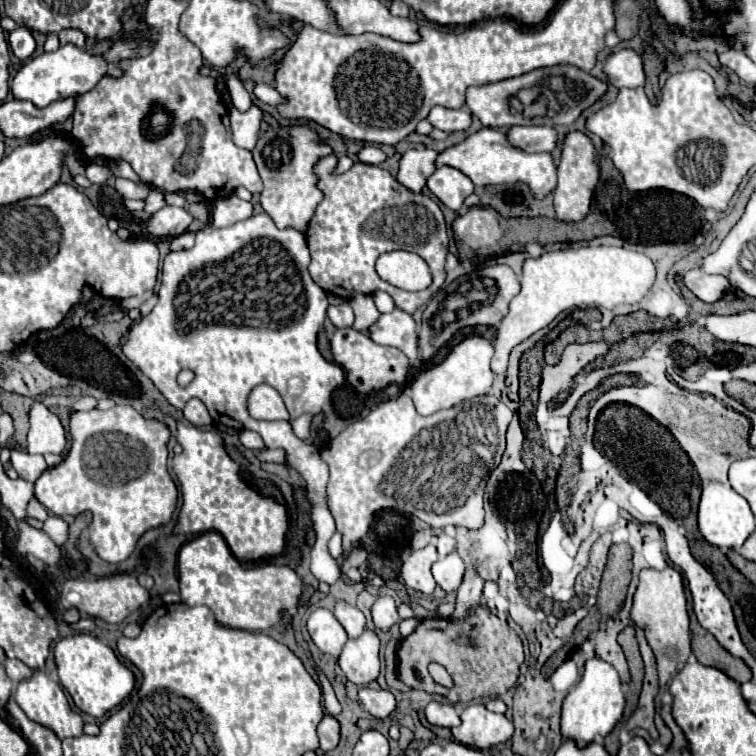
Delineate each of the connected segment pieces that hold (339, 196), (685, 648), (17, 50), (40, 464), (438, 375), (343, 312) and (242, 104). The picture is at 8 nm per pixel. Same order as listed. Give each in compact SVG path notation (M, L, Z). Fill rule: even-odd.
M335 154L323 156L315 166L313 174L317 176L317 188L323 192L323 200L317 204L315 214L305 232L311 264L309 274L317 286L325 292L351 300L353 294L373 294L385 290L395 300L395 306L407 314L413 314L425 306L431 296L445 282L445 256L447 256L447 230L443 212L435 200L425 194L415 194L397 184L397 180L383 168L355 162L353 168L341 176L333 174L337 164ZM399 226L401 234L395 234ZM391 250L409 250L417 252L429 266L433 274L433 284L421 292L405 292L387 282L383 282L375 272L375 260L383 252Z
M667 566L665 570L641 570L639 586L633 594L633 608L631 608L631 622L645 632L649 646L653 648L657 670L659 670L659 686L667 690L667 682L671 676L683 666L691 654L691 640L689 640L689 616L687 616L687 600L683 592L681 574Z
M29 28L13 30L13 32L9 34L9 44L11 44L13 54L15 54L19 60L27 60L27 58L33 54L33 50L35 50L35 40L33 40Z
M19 450L11 452L11 464L13 464L15 472L19 474L19 478L23 478L27 482L35 482L47 470L43 456L31 456L31 454L19 452Z
M479 336L465 338L461 344L457 344L441 364L421 372L413 380L411 398L413 398L413 404L415 404L417 412L421 416L429 416L437 410L451 408L451 406L455 406L463 400L471 400L471 398L489 394L493 378L495 378L495 374L489 368L491 356L493 356L493 344L479 338Z
M347 302L329 306L327 316L329 316L329 320L333 322L335 328L349 328L353 324L353 310L351 310L351 306Z
M231 72L225 76L225 86L229 90L229 96L231 96L231 102L233 106L239 110L239 112L247 112L249 106L251 106L251 94L243 88L241 80L239 80L239 74L237 72Z

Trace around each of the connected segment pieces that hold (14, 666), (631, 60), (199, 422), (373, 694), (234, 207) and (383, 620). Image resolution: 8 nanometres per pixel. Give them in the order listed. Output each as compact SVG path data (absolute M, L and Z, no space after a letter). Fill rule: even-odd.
M7 660L5 662L5 672L15 684L19 684L23 680L29 680L33 676L33 670L29 666L25 666L21 660Z
M631 48L617 50L613 56L609 56L603 70L609 74L609 84L617 88L637 88L645 84L643 58Z
M193 398L193 400L189 400L189 402L185 404L183 416L185 416L187 422L191 422L193 426L199 426L199 428L211 424L211 416L209 416L205 404L203 404L201 400L197 400L197 398Z
M361 688L359 698L361 698L363 708L375 718L387 718L395 710L395 696L389 690Z
M231 194L227 198L219 198L219 200L215 200L213 212L211 212L211 228L233 226L239 220L249 218L251 214L253 214L251 202L245 202L245 200L237 198L235 194Z
M379 596L377 602L371 608L373 614L373 624L377 630L391 630L395 624L399 624L399 616L397 616L397 606L395 600L389 596Z

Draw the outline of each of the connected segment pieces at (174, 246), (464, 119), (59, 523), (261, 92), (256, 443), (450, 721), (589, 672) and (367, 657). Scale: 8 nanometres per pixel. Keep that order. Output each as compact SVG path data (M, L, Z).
M183 232L181 236L171 240L171 250L189 250L195 244L195 234L193 232Z
M433 108L427 116L427 120L439 128L439 130L445 130L445 132L463 132L471 126L471 112L465 110L465 108L459 108L459 110L451 110L451 108Z
M47 520L45 526L43 526L45 534L57 544L57 546L63 546L67 542L67 536L69 536L69 524L63 520Z
M255 84L253 94L255 94L257 100L261 100L261 102L265 102L265 104L271 104L271 106L275 106L275 104L281 102L281 96L279 96L277 90L275 90L273 86L269 86L269 84Z
M243 430L243 432L239 432L239 440L249 450L267 450L265 444L263 444L263 440L261 440L261 436L257 436L257 432Z
M429 702L425 708L425 718L431 726L443 726L443 728L453 728L461 724L457 710L451 704L439 704L439 702Z
M587 660L581 682L565 696L563 714L561 714L561 732L563 738L573 738L577 746L585 746L595 740L595 736L607 736L613 726L621 720L625 708L625 696L621 692L621 682L617 670L599 660Z
M365 630L357 640L349 640L339 656L339 666L349 682L367 686L379 676L379 638Z

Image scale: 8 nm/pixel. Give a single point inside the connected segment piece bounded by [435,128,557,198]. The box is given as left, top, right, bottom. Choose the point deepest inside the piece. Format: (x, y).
(485, 157)

